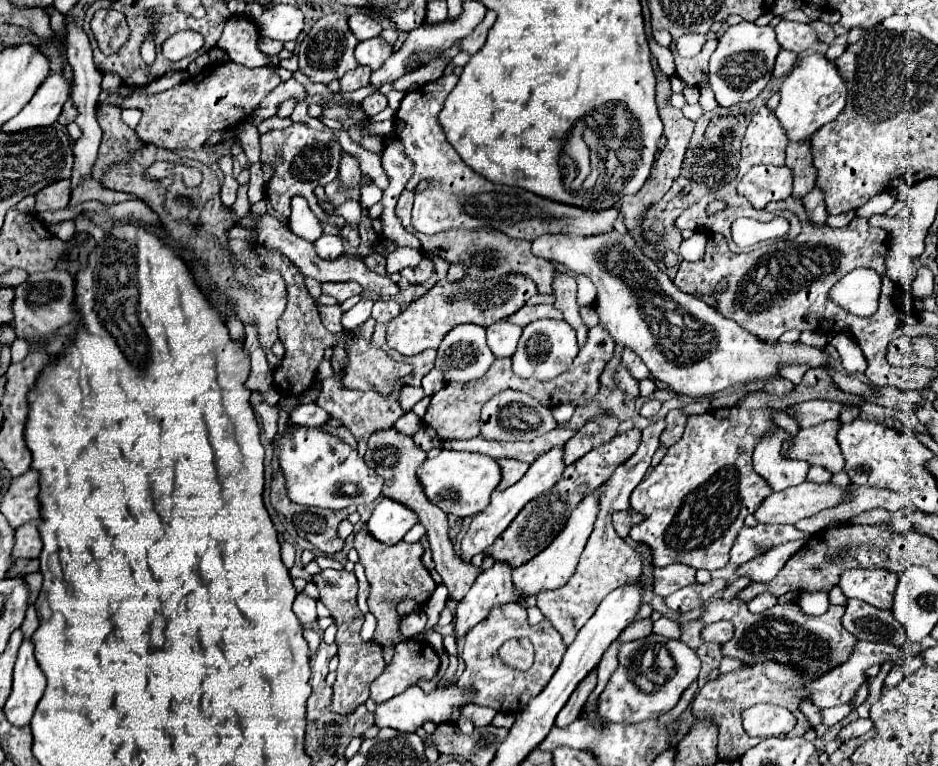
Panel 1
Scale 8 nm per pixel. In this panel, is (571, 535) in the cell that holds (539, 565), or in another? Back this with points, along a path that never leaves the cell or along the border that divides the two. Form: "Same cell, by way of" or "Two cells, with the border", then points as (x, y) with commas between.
Same cell, by way of (559, 554)

